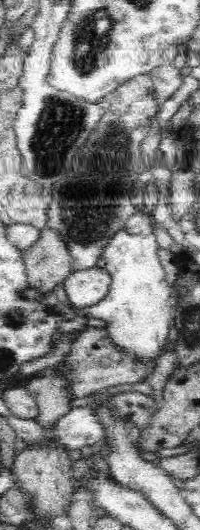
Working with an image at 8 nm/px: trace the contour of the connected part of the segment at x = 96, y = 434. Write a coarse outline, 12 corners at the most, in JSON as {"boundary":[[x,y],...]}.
{"boundary":[[93,404],[57,420],[51,438],[82,449],[102,442],[105,426]]}

